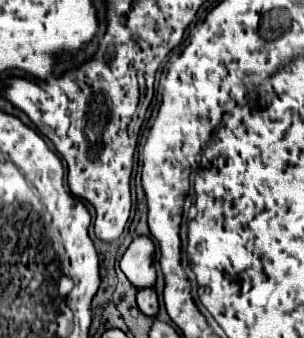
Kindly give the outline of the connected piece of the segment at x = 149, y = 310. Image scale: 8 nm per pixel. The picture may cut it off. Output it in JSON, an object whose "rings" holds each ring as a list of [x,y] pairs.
{"rings":[[[154,289],[138,291],[138,307],[148,317],[156,317],[158,315],[158,297],[156,297]]]}

